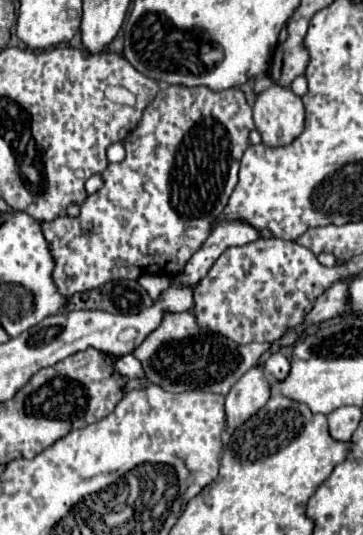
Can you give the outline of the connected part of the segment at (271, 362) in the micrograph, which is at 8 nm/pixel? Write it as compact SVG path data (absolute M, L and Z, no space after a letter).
M276 352L268 359L264 369L268 376L272 376L276 380L282 380L282 378L286 378L286 374L290 370L290 364L288 364L288 358L282 352Z

